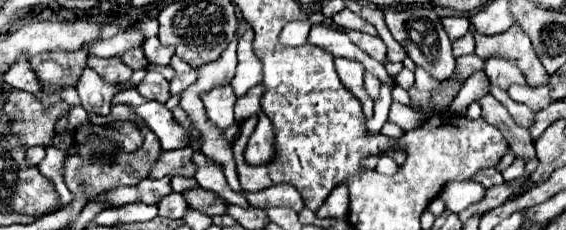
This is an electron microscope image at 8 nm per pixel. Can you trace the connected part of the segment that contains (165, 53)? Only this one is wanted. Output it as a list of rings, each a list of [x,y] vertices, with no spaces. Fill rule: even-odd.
[[[157,36],[147,38],[145,44],[143,44],[143,50],[145,50],[145,56],[151,64],[161,64],[161,66],[167,66],[171,56],[175,54],[175,48],[173,46],[163,46]]]

